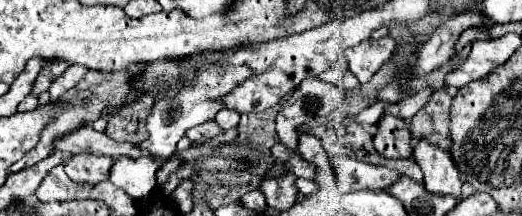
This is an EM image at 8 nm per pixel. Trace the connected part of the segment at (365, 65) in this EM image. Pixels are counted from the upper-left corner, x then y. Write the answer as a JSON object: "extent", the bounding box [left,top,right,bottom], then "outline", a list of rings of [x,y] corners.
{"extent":[347,36,395,82],"outline":[[[391,36],[381,40],[369,38],[357,44],[357,48],[351,48],[347,52],[349,70],[357,76],[359,82],[367,82],[381,68],[381,64],[391,56],[393,50],[395,50],[395,42]]]}

